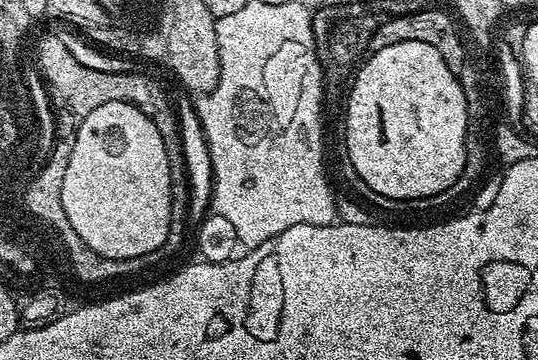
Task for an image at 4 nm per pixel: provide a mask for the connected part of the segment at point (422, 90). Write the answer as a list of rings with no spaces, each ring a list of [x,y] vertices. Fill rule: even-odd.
[[[408,40],[407,42],[401,42],[400,44],[392,44],[392,48],[380,48],[379,50],[373,51],[373,53],[371,53],[369,57],[367,57],[365,61],[363,61],[361,65],[357,67],[356,73],[352,78],[352,85],[348,90],[348,97],[344,102],[344,107],[346,106],[346,154],[348,157],[350,157],[351,168],[358,173],[359,180],[362,181],[372,193],[379,194],[379,196],[382,198],[404,198],[404,200],[432,197],[436,196],[438,193],[444,193],[445,190],[448,189],[450,185],[452,185],[452,183],[461,176],[462,169],[465,166],[466,133],[468,131],[466,102],[465,94],[462,91],[461,84],[459,82],[459,75],[455,73],[454,70],[453,72],[450,70],[453,70],[451,63],[446,62],[444,60],[444,56],[440,56],[440,52],[436,52],[436,48],[432,48],[432,44],[420,44],[420,40]]]

